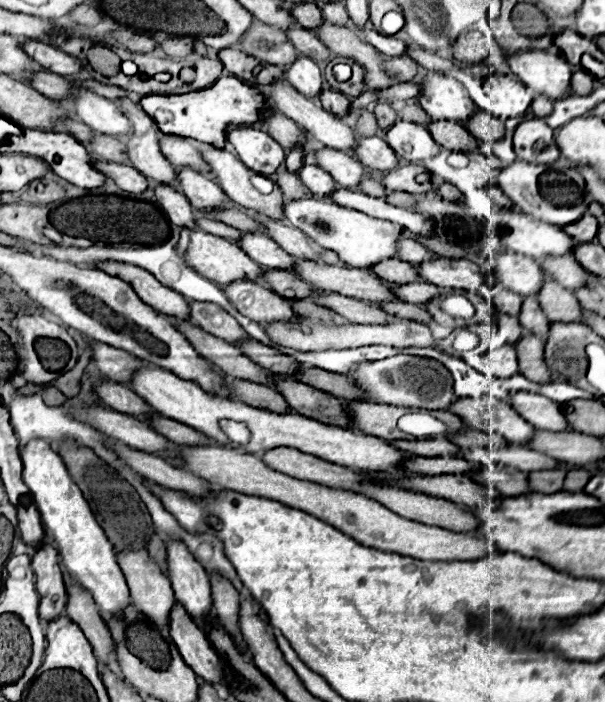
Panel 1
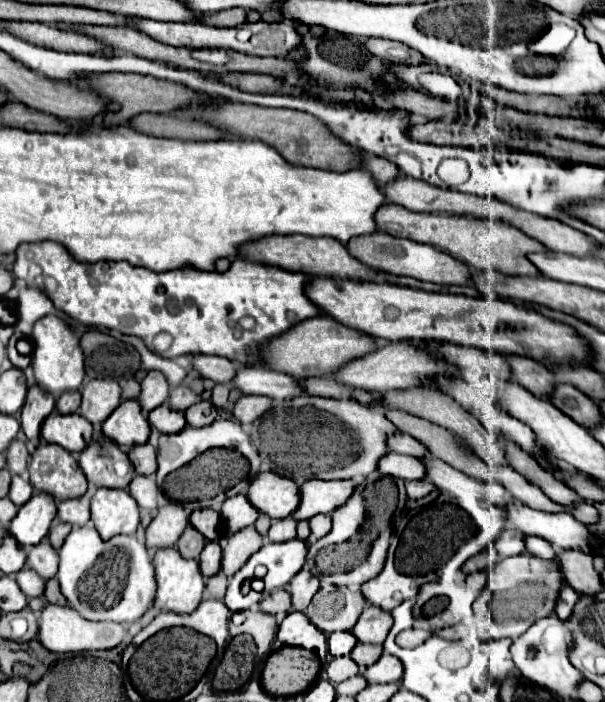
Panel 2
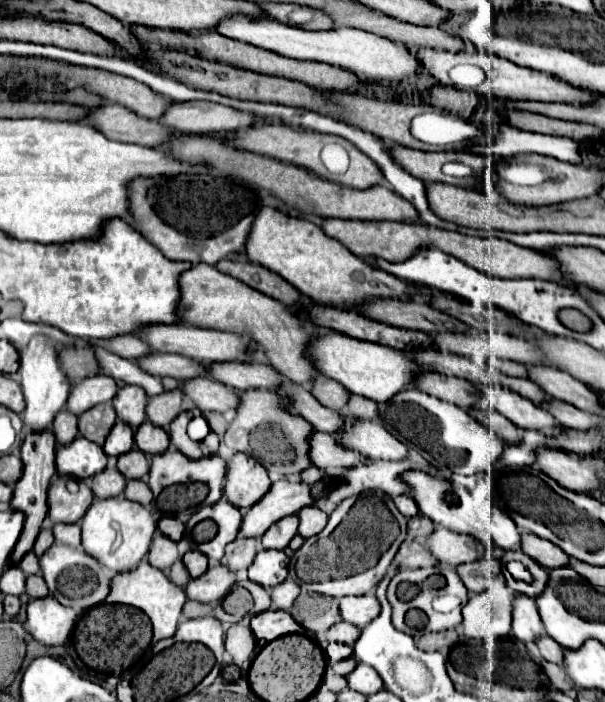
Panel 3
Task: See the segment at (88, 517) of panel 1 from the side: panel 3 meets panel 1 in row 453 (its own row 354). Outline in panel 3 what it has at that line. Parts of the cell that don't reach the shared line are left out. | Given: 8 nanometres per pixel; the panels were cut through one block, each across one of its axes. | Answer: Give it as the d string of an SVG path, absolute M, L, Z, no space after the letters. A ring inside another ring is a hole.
M34 336L28 344L28 348L20 356L20 376L18 371L10 374L11 378L22 386L26 408L22 412L22 438L34 432L44 432L54 422L54 416L64 408L70 392L70 382L66 380L64 372L58 368L56 348L54 344L44 336Z

